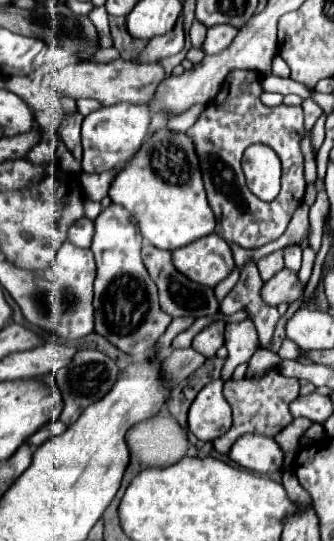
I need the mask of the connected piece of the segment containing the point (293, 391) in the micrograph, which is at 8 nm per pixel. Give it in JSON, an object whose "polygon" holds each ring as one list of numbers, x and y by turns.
{"polygon":[[271,370,263,380,239,380,239,382,225,382,223,396,233,408,233,426,227,434,223,434,219,440,213,440,213,446,221,454,229,454,231,444,243,434,265,434,265,436,277,436,293,418,289,414,289,402,293,402,299,396,299,380,297,378,285,378,279,370]]}

